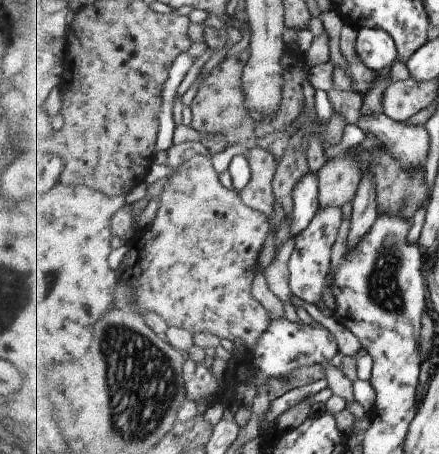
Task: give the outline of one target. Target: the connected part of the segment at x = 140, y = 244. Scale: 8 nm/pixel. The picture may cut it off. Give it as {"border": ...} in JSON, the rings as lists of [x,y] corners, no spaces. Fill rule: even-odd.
{"border":[[[194,155],[194,157],[185,161],[179,166],[176,171],[167,178],[167,184],[163,190],[159,191],[159,208],[152,223],[152,229],[142,229],[140,233],[136,233],[128,243],[129,250],[126,253],[122,263],[117,269],[120,282],[128,282],[131,286],[135,287],[133,299],[128,303],[130,307],[136,312],[145,313],[146,310],[152,311],[162,317],[167,325],[172,327],[176,326],[190,333],[197,334],[200,332],[209,331],[222,339],[229,339],[231,342],[240,341],[242,345],[249,351],[252,351],[261,341],[261,337],[266,333],[271,324],[271,313],[267,307],[260,303],[253,296],[253,283],[257,277],[258,259],[260,259],[260,251],[266,243],[266,237],[270,233],[270,219],[264,212],[251,208],[241,198],[240,193],[236,192],[233,188],[227,188],[220,179],[220,174],[214,171],[212,159],[206,155]]]}

